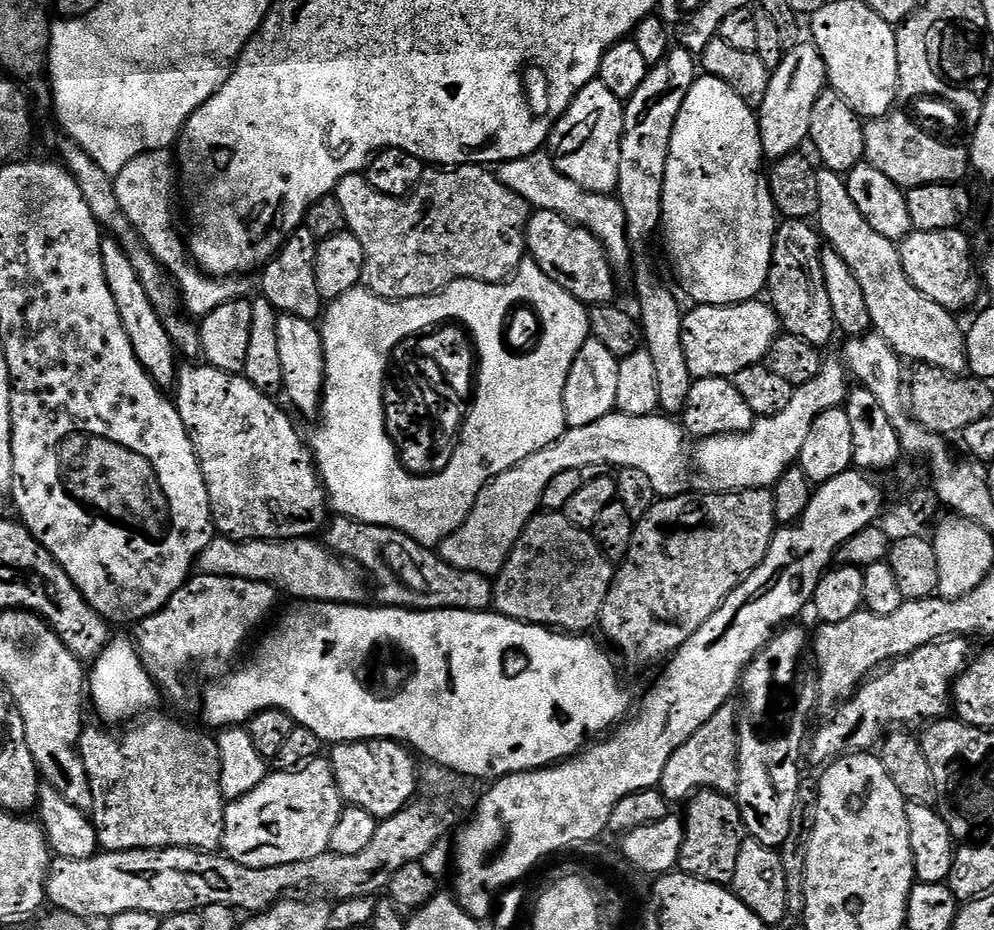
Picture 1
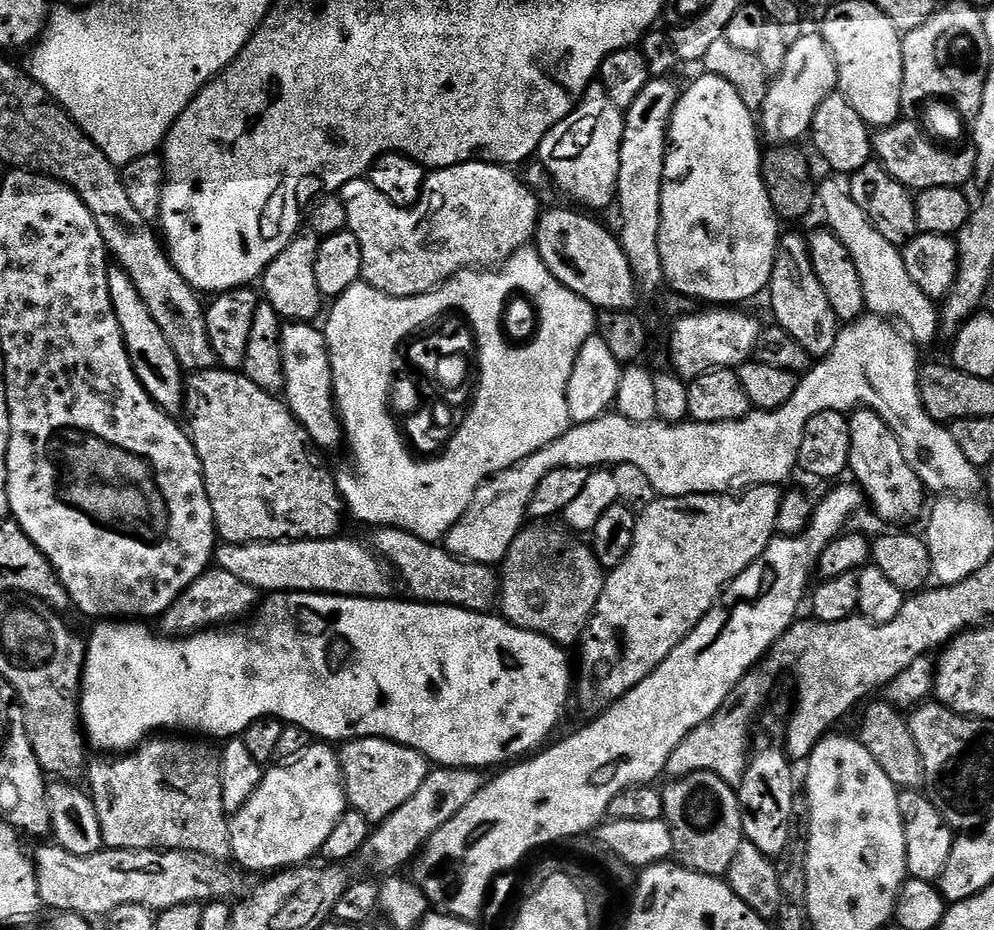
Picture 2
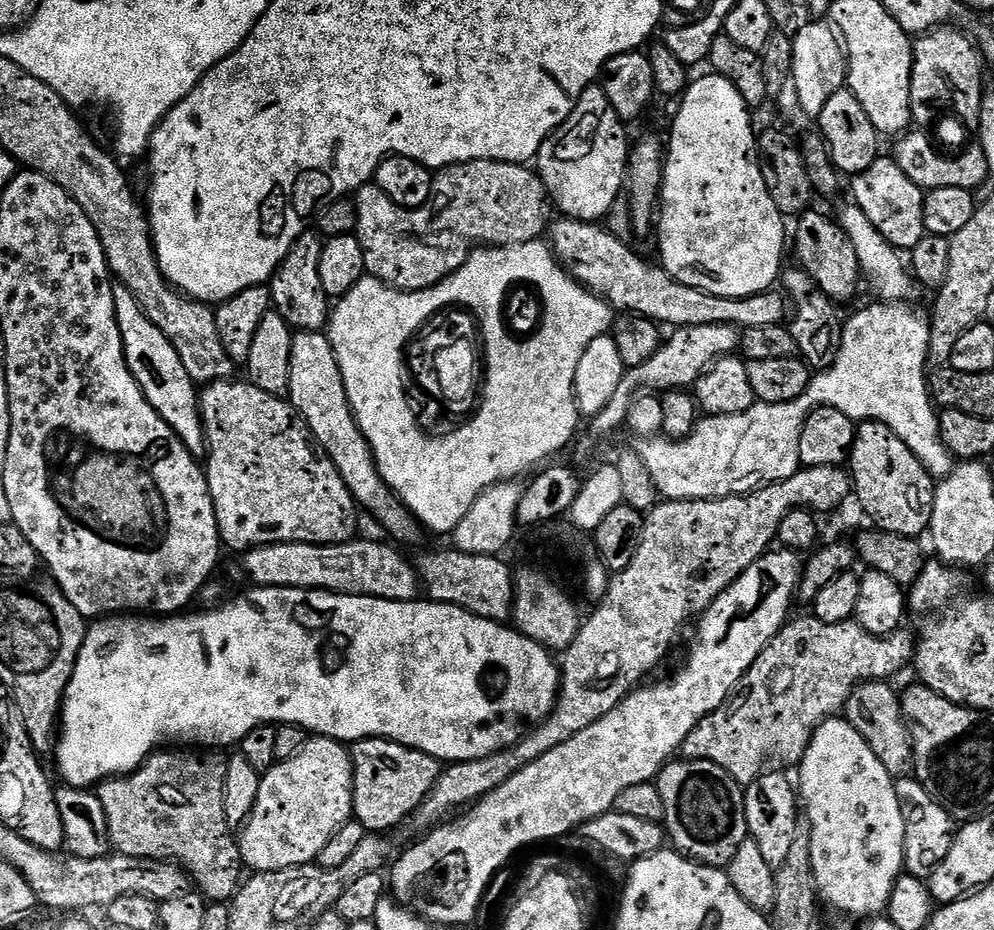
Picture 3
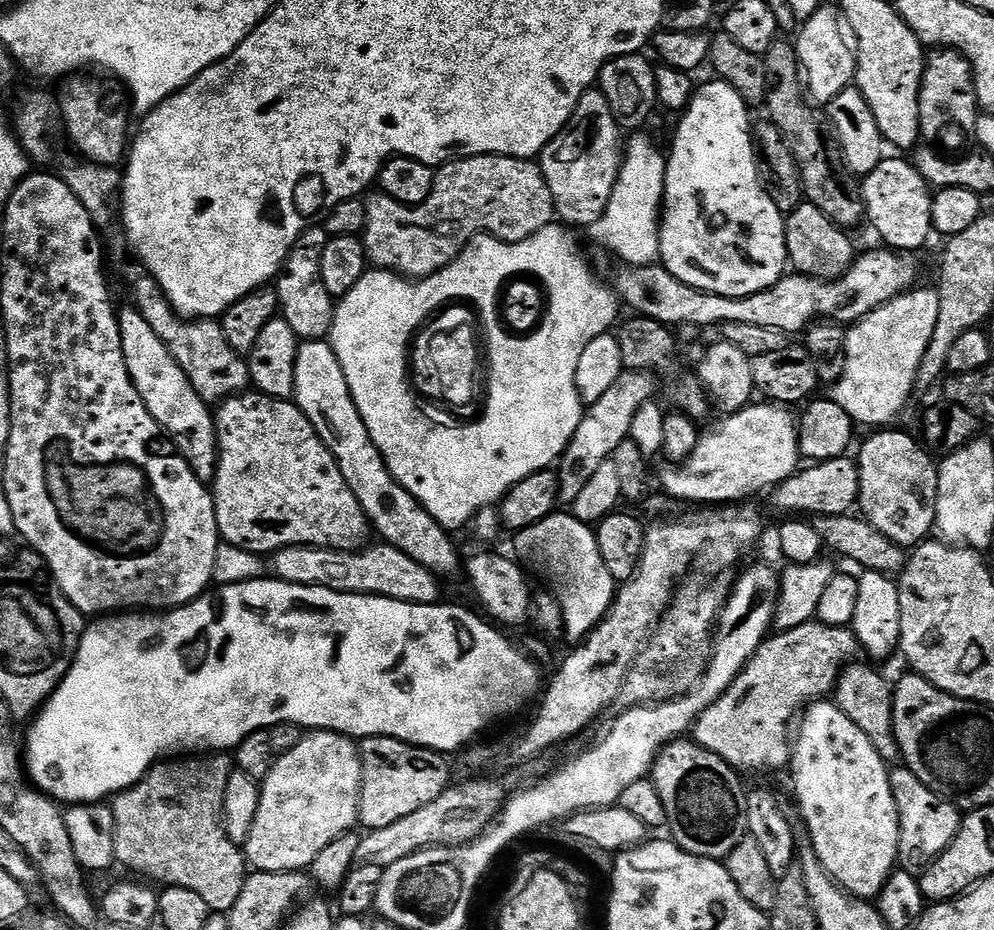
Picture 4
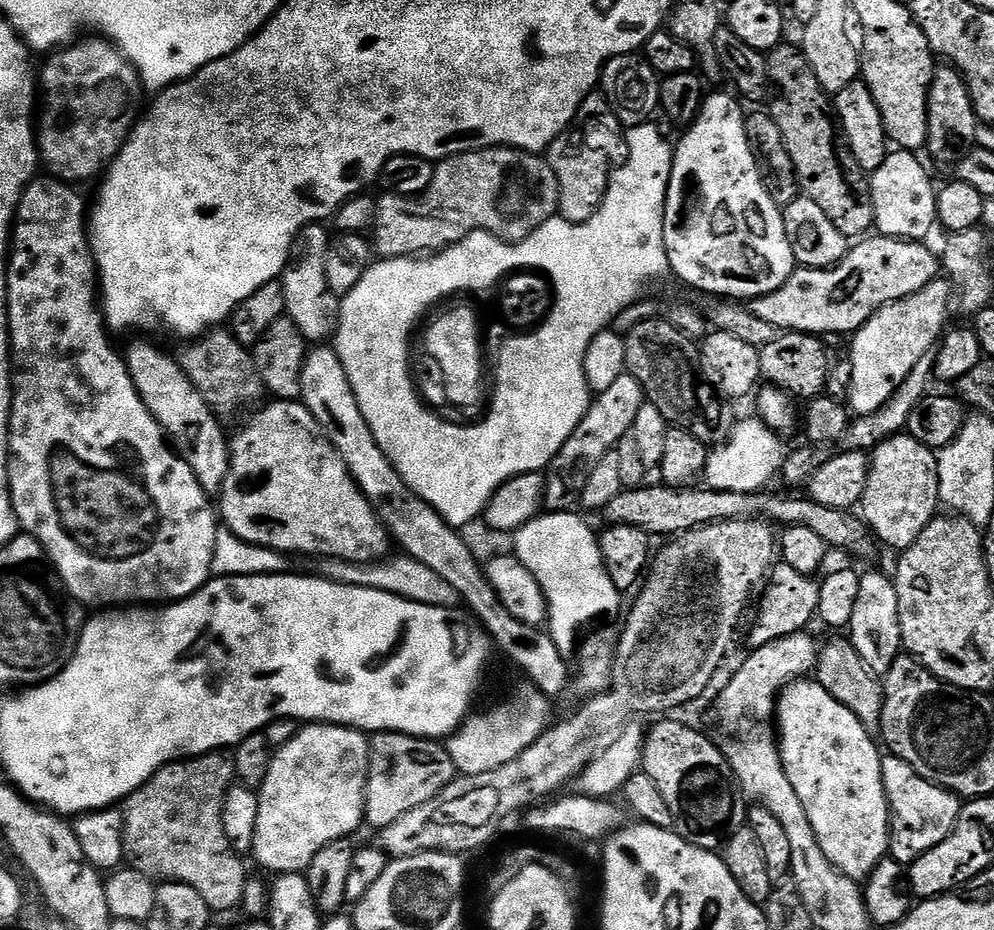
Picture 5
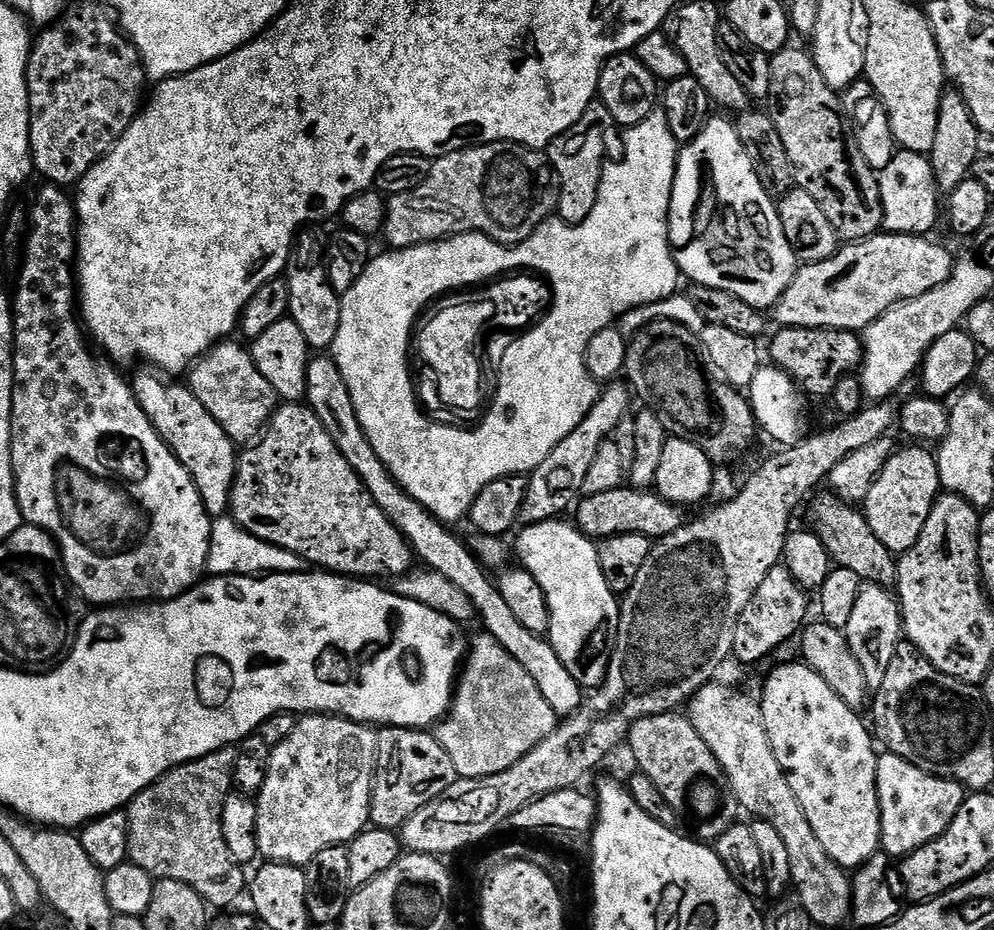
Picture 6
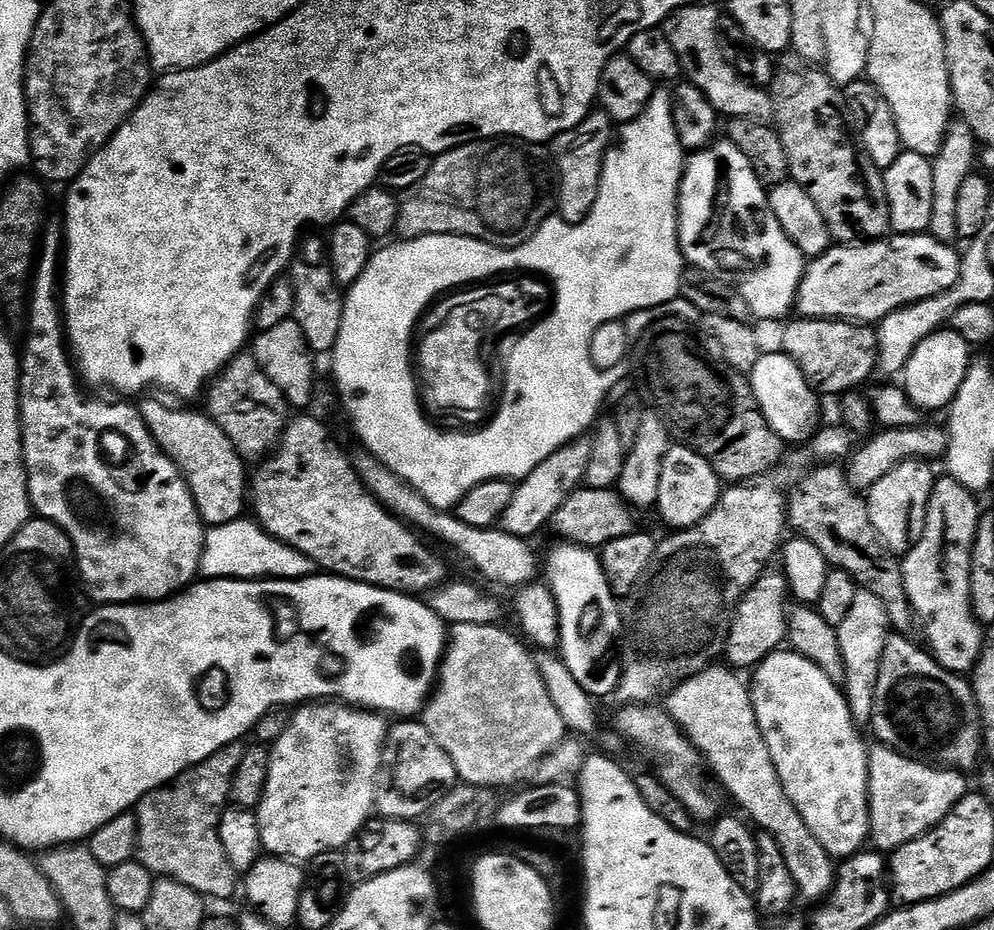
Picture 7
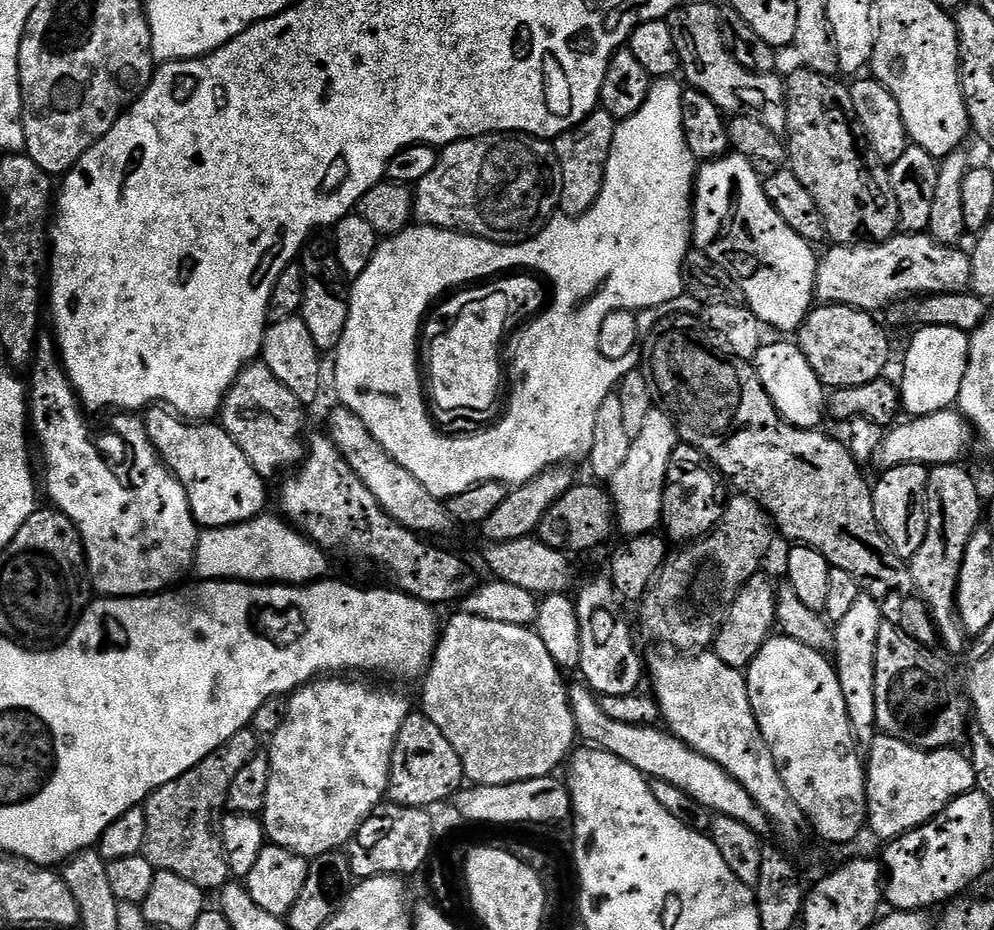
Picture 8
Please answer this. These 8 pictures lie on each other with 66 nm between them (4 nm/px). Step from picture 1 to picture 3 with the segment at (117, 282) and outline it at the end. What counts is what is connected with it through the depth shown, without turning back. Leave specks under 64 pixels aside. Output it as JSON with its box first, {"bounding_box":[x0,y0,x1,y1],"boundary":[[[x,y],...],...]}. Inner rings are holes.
{"bounding_box":[113,286,206,458],"boundary":[[[119,286],[113,287],[114,306],[116,307],[116,321],[118,330],[122,334],[124,357],[128,363],[130,374],[134,374],[134,382],[142,390],[146,402],[154,406],[156,413],[174,430],[174,434],[193,456],[200,458],[205,455],[206,441],[204,438],[204,424],[200,421],[200,397],[196,381],[186,374],[186,366],[182,366],[182,358],[178,358],[178,350],[170,346],[170,338],[146,318],[142,306],[130,294],[130,290]]]}

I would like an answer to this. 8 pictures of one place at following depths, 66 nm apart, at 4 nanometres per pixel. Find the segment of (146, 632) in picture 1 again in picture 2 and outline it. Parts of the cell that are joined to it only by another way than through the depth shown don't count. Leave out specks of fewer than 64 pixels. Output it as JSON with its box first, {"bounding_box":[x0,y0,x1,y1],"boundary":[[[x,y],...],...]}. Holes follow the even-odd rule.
{"bounding_box":[158,566,258,638],"boundary":[[[212,566],[168,607],[167,612],[159,617],[158,624],[173,638],[187,637],[193,633],[215,629],[217,626],[228,626],[233,622],[243,621],[257,604],[258,593],[254,586],[242,582],[242,578],[236,577],[235,574],[226,574],[226,570]]]}

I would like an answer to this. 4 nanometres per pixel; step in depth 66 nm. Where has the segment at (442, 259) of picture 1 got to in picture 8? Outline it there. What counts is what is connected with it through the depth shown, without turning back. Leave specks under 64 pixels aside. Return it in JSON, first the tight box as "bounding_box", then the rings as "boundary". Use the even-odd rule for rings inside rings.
{"bounding_box":[412,132,562,244],"boundary":[[[493,132],[487,136],[477,136],[467,140],[456,140],[453,144],[443,145],[442,151],[436,157],[434,170],[426,174],[414,186],[412,210],[415,219],[421,225],[430,228],[447,228],[449,232],[463,232],[469,236],[477,236],[483,240],[493,240],[495,244],[520,244],[524,240],[531,240],[553,216],[557,215],[562,194],[562,170],[558,166],[555,147],[547,139],[539,136],[525,136],[523,134],[505,134]]]}

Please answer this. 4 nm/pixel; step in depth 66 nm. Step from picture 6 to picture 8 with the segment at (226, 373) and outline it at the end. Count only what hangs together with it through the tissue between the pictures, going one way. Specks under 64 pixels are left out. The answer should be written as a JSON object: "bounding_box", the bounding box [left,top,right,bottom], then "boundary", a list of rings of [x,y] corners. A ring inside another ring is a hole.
{"bounding_box":[218,362,306,477],"boundary":[[[249,362],[244,365],[244,369],[238,374],[236,381],[230,386],[230,390],[224,395],[224,404],[220,407],[218,413],[219,423],[228,432],[230,438],[234,438],[234,442],[238,446],[238,450],[242,450],[242,454],[246,454],[246,458],[254,466],[254,470],[260,476],[271,477],[271,472],[276,472],[279,468],[295,469],[297,465],[303,461],[306,455],[306,435],[304,436],[304,412],[305,405],[298,402],[298,398],[294,398],[294,394],[290,394],[290,390],[286,390],[286,386],[282,386],[282,382],[278,382],[278,378],[274,378],[274,374],[270,374],[270,370],[262,362]]]}

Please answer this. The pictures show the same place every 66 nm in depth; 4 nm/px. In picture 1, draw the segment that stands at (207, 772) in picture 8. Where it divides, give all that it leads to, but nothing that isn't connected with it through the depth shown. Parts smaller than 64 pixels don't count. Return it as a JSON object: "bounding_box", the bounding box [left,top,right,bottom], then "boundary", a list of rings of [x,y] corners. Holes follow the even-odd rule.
{"bounding_box":[80,716,226,852],"boundary":[[[156,716],[153,720],[148,720],[145,724],[137,723],[135,726],[137,728],[132,728],[128,733],[125,734],[124,737],[119,740],[116,736],[111,736],[108,731],[103,727],[100,728],[88,728],[85,727],[80,734],[80,757],[82,758],[82,762],[86,766],[86,774],[90,778],[90,790],[92,791],[92,807],[90,809],[90,815],[92,817],[92,823],[96,826],[96,838],[101,849],[110,851],[110,852],[125,852],[126,850],[130,850],[131,848],[195,848],[197,850],[216,850],[221,847],[223,838],[224,838],[224,809],[226,807],[226,801],[224,795],[222,794],[222,790],[220,789],[220,771],[222,770],[222,762],[220,761],[220,755],[218,754],[218,746],[216,745],[216,736],[210,734],[207,736],[204,732],[199,732],[196,728],[191,728],[188,724],[179,724],[176,720],[171,720],[168,716]]]}

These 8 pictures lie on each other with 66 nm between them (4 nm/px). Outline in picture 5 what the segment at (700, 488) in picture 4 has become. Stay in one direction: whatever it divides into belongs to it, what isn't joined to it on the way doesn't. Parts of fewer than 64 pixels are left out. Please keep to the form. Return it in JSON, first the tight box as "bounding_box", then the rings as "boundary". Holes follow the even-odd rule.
{"bounding_box":[702,418,786,492],"boundary":[[[759,418],[742,421],[731,432],[732,429],[723,442],[709,451],[702,473],[703,483],[713,492],[759,492],[767,489],[772,475],[775,472],[777,475],[784,466],[786,447],[780,441],[783,439]]]}

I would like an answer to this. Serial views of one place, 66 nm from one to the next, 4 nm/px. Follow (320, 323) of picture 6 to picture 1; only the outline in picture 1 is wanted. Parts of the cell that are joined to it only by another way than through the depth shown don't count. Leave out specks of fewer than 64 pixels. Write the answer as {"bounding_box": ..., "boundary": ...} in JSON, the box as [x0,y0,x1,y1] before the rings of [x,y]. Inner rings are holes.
{"bounding_box":[260,226,326,322],"boundary":[[[303,226],[296,229],[284,242],[284,247],[263,265],[264,277],[260,280],[263,299],[276,307],[285,316],[297,316],[316,322],[321,319],[326,301],[318,294],[318,278],[314,278],[316,245],[318,241],[310,230]]]}

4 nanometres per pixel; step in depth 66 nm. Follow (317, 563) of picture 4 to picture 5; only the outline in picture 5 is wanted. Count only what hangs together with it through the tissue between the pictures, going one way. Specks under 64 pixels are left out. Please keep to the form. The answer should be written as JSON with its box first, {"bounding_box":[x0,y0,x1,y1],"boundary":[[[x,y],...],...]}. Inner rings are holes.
{"bounding_box":[319,554,461,608],"boundary":[[[407,554],[389,555],[375,564],[355,564],[338,558],[324,558],[319,561],[319,575],[323,579],[341,584],[342,586],[358,586],[370,590],[382,590],[386,594],[394,594],[403,600],[418,602],[422,606],[438,606],[439,608],[456,608],[461,603],[460,596],[439,574],[434,574],[430,566],[418,562],[413,556]]]}

